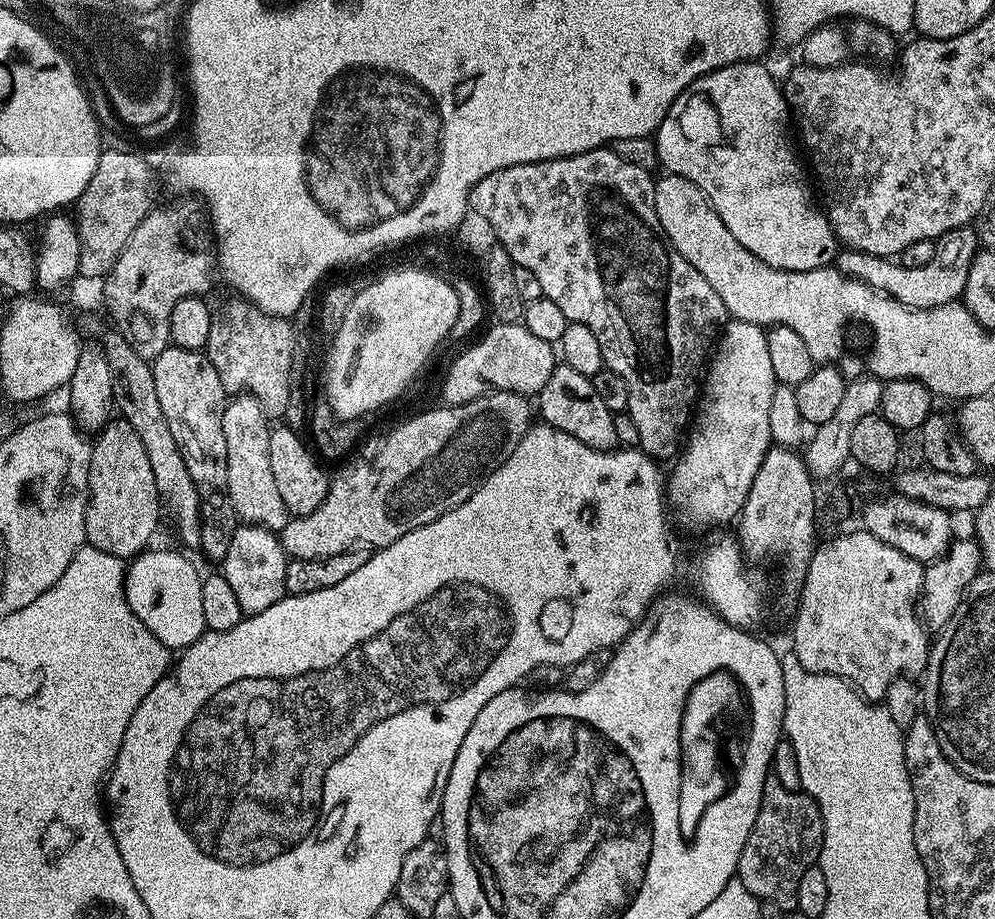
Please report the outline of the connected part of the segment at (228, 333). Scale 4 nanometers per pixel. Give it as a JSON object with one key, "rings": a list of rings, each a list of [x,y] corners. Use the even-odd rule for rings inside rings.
{"rings":[[[243,298],[231,299],[220,309],[215,309],[210,322],[210,338],[206,349],[208,360],[214,366],[214,370],[218,370],[218,378],[222,378],[225,393],[253,396],[269,417],[283,417],[290,392],[294,387],[293,321],[261,312]]]}

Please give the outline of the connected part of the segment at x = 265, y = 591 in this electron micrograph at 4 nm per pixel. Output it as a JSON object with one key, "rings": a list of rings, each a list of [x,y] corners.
{"rings":[[[247,522],[241,523],[237,527],[222,561],[222,567],[224,567],[222,568],[222,575],[226,578],[226,582],[230,582],[245,616],[262,614],[262,610],[270,610],[270,606],[274,606],[284,597],[286,594],[286,566],[289,559],[290,557],[284,553],[284,547],[280,544],[280,537],[277,533]]]}

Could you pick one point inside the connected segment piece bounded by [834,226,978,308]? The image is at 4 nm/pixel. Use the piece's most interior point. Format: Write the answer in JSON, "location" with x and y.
{"location":[942,281]}

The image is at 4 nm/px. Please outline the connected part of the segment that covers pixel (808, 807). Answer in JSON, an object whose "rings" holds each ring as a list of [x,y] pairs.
{"rings":[[[769,774],[764,783],[762,802],[758,806],[758,818],[754,818],[754,830],[746,838],[742,858],[738,858],[736,876],[798,876],[819,861],[820,848],[824,844],[824,823],[818,806],[802,790],[791,792]]]}

